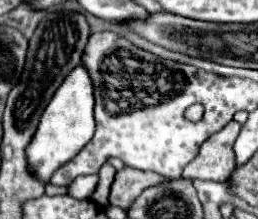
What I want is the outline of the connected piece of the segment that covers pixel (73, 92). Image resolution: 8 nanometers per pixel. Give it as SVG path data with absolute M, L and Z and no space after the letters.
M77 66L57 88L49 106L45 108L39 128L35 130L35 138L27 146L27 168L49 184L53 172L67 164L91 138L95 132L95 118L93 118L93 84L83 66Z

